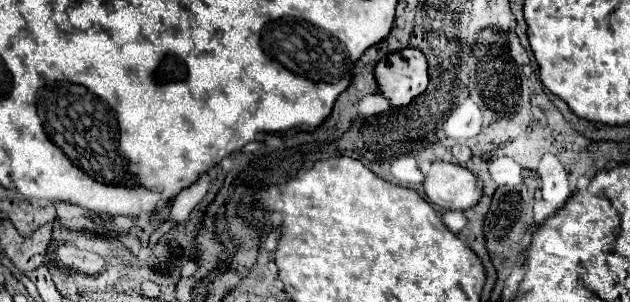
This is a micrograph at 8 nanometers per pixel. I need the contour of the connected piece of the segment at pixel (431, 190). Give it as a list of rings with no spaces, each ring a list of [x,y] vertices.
[[[446,161],[430,165],[422,187],[430,203],[442,209],[470,209],[482,195],[482,187],[466,167]]]

